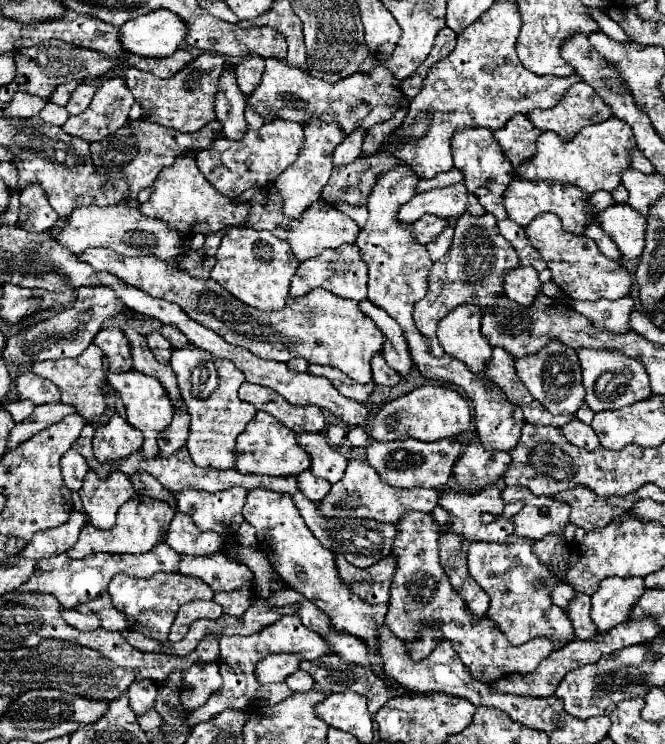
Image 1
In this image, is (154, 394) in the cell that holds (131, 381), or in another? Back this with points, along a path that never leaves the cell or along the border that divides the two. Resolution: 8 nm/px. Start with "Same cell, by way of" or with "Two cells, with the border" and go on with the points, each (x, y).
Same cell, by way of (155, 390)

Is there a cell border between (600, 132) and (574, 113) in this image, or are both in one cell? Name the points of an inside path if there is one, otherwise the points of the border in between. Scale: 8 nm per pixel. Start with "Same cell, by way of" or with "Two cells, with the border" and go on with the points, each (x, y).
Two cells, with the border (542, 132), (554, 131), (557, 135), (561, 136), (561, 139), (571, 140), (583, 127), (600, 123), (613, 116)

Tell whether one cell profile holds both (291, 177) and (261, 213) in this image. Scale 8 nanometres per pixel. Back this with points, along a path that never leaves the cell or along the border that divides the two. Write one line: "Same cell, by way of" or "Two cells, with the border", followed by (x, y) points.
Two cells, with the border (272, 184), (277, 190), (277, 195), (280, 195), (281, 211), (289, 219), (300, 219), (303, 213), (310, 207), (310, 204), (322, 199)

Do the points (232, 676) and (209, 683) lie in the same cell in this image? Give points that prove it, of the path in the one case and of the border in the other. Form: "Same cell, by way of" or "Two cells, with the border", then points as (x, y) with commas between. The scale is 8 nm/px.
Two cells, with the border (187, 713), (196, 711), (199, 707), (202, 707), (221, 688), (222, 677), (220, 674), (220, 667), (218, 662)

